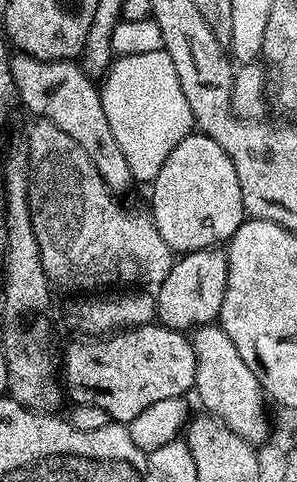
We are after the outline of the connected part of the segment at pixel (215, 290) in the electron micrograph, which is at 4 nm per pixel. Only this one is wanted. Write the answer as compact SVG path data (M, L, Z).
M223 250L189 251L175 260L163 281L155 288L156 319L161 327L169 327L175 331L191 332L193 328L215 324L220 318L222 297L226 297L226 281L228 280L228 256Z

